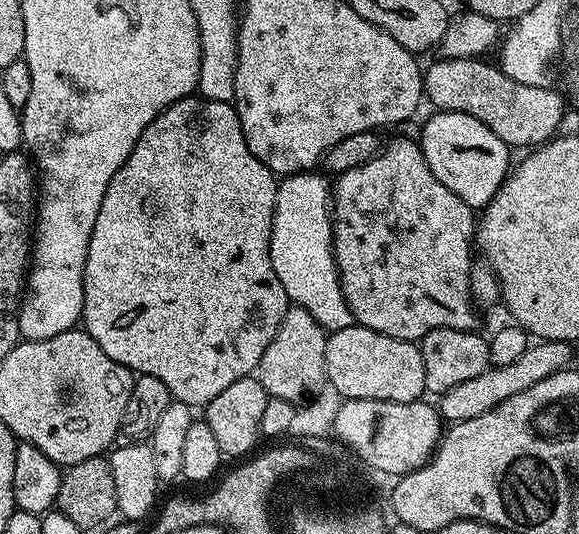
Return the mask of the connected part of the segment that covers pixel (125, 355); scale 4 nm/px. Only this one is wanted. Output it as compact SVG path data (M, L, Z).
M192 94L186 96L183 100L179 100L176 104L169 105L156 120L149 122L149 126L143 131L141 138L133 146L133 150L129 154L127 161L121 166L121 170L117 170L117 174L113 174L113 178L105 190L105 198L101 198L101 210L97 210L97 222L93 222L93 234L89 238L87 257L85 258L83 315L81 317L82 327L91 335L93 342L97 342L97 346L101 346L101 350L105 350L105 354L109 354L109 358L113 358L113 362L131 369L132 373L161 378L161 382L165 382L165 386L169 386L174 399L192 406L198 406L198 404L199 406L206 406L213 398L217 398L217 394L221 394L221 390L225 390L225 386L237 382L237 378L252 375L256 366L261 362L261 354L265 354L265 346L269 346L269 342L273 342L273 338L277 334L277 330L281 326L281 322L285 318L289 307L289 301L285 294L285 286L281 286L277 274L273 274L273 262L271 261L271 227L273 226L273 214L275 213L276 187L277 177L275 173L268 170L260 160L253 158L253 154L245 142L245 134L239 121L239 115L235 113L234 107L231 104L207 100L204 96Z

